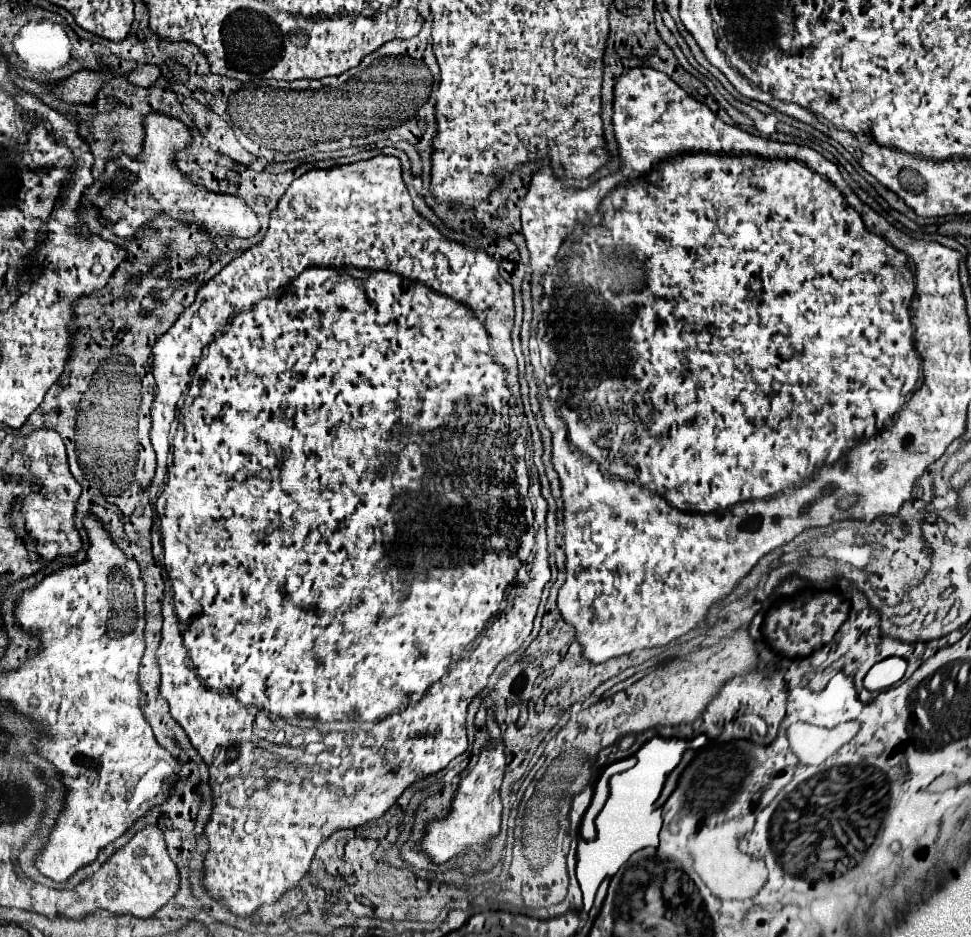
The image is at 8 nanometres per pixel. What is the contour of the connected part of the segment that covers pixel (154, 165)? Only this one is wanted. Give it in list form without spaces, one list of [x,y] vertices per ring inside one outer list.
[[[151,113],[145,119],[145,141],[143,141],[143,161],[133,161],[121,157],[117,161],[107,163],[107,169],[101,177],[105,185],[103,191],[93,193],[87,191],[83,203],[91,201],[95,209],[99,209],[101,217],[113,221],[113,233],[119,237],[135,237],[137,229],[151,221],[157,213],[167,213],[173,219],[181,219],[185,223],[201,223],[207,227],[211,235],[233,235],[233,237],[253,237],[259,231],[259,221],[255,213],[243,203],[243,199],[235,195],[221,195],[201,187],[195,187],[175,165],[173,155],[179,149],[191,145],[189,129],[171,119],[169,115]]]

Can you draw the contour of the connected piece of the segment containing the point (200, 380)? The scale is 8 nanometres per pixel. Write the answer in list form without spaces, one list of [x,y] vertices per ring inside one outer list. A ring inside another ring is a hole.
[[[377,155],[377,157],[373,157],[373,159],[367,159],[367,161],[359,161],[359,163],[349,163],[349,165],[337,165],[337,167],[331,167],[331,169],[311,169],[311,171],[307,171],[307,173],[305,173],[305,175],[301,175],[301,177],[299,177],[299,179],[295,179],[295,181],[293,181],[293,183],[291,183],[291,185],[289,185],[289,189],[287,189],[287,191],[285,191],[285,195],[283,195],[283,197],[281,197],[281,201],[279,201],[279,205],[277,205],[277,209],[275,209],[275,211],[273,211],[273,213],[271,213],[271,221],[269,221],[269,229],[267,229],[267,233],[265,233],[265,237],[263,237],[263,241],[261,241],[261,243],[259,243],[259,245],[255,245],[255,247],[251,247],[251,249],[247,249],[247,251],[245,251],[245,253],[243,253],[243,255],[241,255],[241,257],[237,257],[237,259],[233,259],[233,261],[231,261],[231,263],[229,263],[229,265],[227,265],[227,267],[223,267],[223,269],[221,269],[221,271],[219,271],[219,273],[217,273],[217,275],[215,275],[215,277],[213,277],[213,279],[209,279],[209,281],[207,281],[207,283],[205,283],[205,285],[203,285],[203,287],[201,287],[201,289],[199,289],[199,291],[197,291],[197,297],[195,297],[195,301],[193,301],[193,305],[191,305],[191,307],[187,307],[187,309],[185,309],[185,311],[183,311],[183,313],[181,313],[181,315],[179,315],[179,319],[177,319],[177,321],[175,321],[175,323],[173,323],[173,327],[171,327],[171,329],[169,329],[169,331],[167,331],[167,333],[165,333],[165,335],[161,335],[161,337],[159,337],[159,339],[157,339],[157,343],[155,343],[155,345],[153,345],[153,355],[155,355],[155,365],[153,365],[153,375],[155,375],[155,381],[157,381],[157,397],[155,397],[155,403],[153,403],[153,409],[151,409],[151,419],[153,419],[153,427],[151,427],[151,443],[153,443],[153,449],[155,449],[155,453],[157,453],[157,473],[155,473],[155,479],[153,479],[153,485],[151,485],[151,493],[153,493],[153,497],[155,497],[155,495],[157,495],[157,493],[159,493],[159,491],[161,491],[161,487],[163,487],[163,483],[165,483],[165,475],[167,475],[167,455],[169,455],[169,439],[167,439],[167,435],[169,435],[169,429],[171,429],[171,423],[173,423],[173,419],[175,419],[175,409],[177,409],[177,403],[179,403],[179,399],[181,399],[181,395],[183,395],[183,391],[185,391],[185,389],[187,389],[187,387],[189,387],[189,391],[187,391],[187,397],[185,397],[185,403],[183,403],[183,407],[181,407],[181,411],[179,411],[179,429],[177,429],[177,435],[175,435],[175,441],[173,441],[173,445],[175,445],[175,449],[173,449],[173,467],[169,467],[169,481],[167,481],[167,485],[165,485],[165,491],[163,491],[163,493],[161,493],[161,495],[159,495],[159,499],[157,499],[157,513],[159,513],[159,517],[161,517],[161,529],[163,529],[163,535],[161,535],[161,537],[163,537],[163,549],[165,549],[165,569],[167,569],[167,573],[169,573],[169,577],[171,577],[171,581],[173,581],[173,591],[174,591],[174,598],[165,598],[165,600],[164,600],[164,601],[163,601],[163,603],[162,603],[162,610],[161,610],[161,612],[162,612],[162,616],[163,616],[163,641],[161,641],[161,647],[159,647],[159,651],[157,651],[157,655],[159,655],[159,667],[161,667],[161,695],[163,695],[163,697],[165,697],[165,699],[167,699],[167,701],[169,701],[169,707],[171,707],[171,717],[173,717],[173,719],[175,719],[175,721],[177,721],[177,723],[179,723],[179,725],[181,725],[181,727],[183,727],[183,729],[185,729],[185,731],[187,731],[187,735],[189,735],[189,739],[191,739],[191,745],[193,745],[193,747],[195,747],[195,749],[197,749],[197,751],[199,751],[199,755],[201,755],[201,757],[203,757],[203,761],[205,761],[205,763],[207,763],[207,767],[209,767],[209,775],[211,775],[211,779],[209,779],[209,781],[211,781],[211,787],[213,787],[213,795],[215,795],[215,809],[213,809],[213,815],[211,815],[211,821],[209,821],[209,823],[207,823],[207,827],[205,827],[205,835],[207,835],[207,837],[209,837],[209,841],[211,841],[211,849],[209,849],[209,853],[207,853],[207,857],[205,857],[205,877],[203,877],[203,885],[205,885],[205,887],[207,887],[207,893],[209,893],[209,897],[211,897],[211,899],[215,899],[215,901],[223,901],[223,903],[225,903],[225,905],[227,905],[227,907],[231,907],[231,911],[233,911],[233,913],[235,913],[235,915],[251,915],[251,913],[255,913],[255,911],[257,911],[257,907],[261,907],[261,905],[265,905],[265,903],[275,903],[275,901],[279,901],[279,899],[281,899],[281,897],[283,897],[283,895],[285,895],[285,891],[287,891],[287,889],[289,889],[289,887],[295,887],[295,885],[297,885],[297,883],[299,883],[299,879],[301,879],[301,877],[303,877],[303,875],[305,875],[305,873],[307,873],[307,869],[309,869],[309,863],[311,863],[311,859],[313,859],[313,855],[315,855],[315,849],[317,849],[317,847],[319,847],[319,843],[321,843],[321,841],[325,841],[325,839],[327,839],[327,837],[329,837],[329,835],[331,835],[331,833],[335,833],[335,831],[339,831],[339,829],[353,829],[353,827],[359,827],[359,825],[365,825],[365,823],[369,823],[369,821],[373,821],[373,819],[377,819],[377,817],[381,817],[381,815],[383,815],[383,813],[385,813],[385,811],[387,811],[387,809],[391,809],[391,807],[393,807],[393,805],[395,805],[395,801],[397,801],[397,797],[399,797],[399,795],[401,795],[401,793],[403,793],[403,791],[405,791],[405,789],[407,789],[407,787],[409,787],[409,785],[411,785],[411,783],[415,783],[415,781],[421,781],[421,779],[425,779],[425,777],[429,777],[429,775],[431,775],[431,773],[437,773],[437,771],[439,771],[439,769],[443,769],[443,767],[447,767],[447,765],[449,765],[449,761],[451,761],[451,759],[455,759],[455,757],[457,757],[457,755],[461,755],[461,753],[463,753],[463,751],[465,751],[465,749],[467,749],[467,733],[465,733],[465,715],[467,715],[467,707],[469,707],[469,703],[471,703],[471,699],[473,699],[473,697],[475,697],[475,695],[477,695],[477,693],[479,693],[479,691],[481,691],[481,689],[483,689],[483,687],[485,687],[485,685],[487,685],[487,679],[489,679],[489,675],[491,675],[491,673],[493,673],[493,669],[495,669],[495,667],[497,667],[497,663],[501,663],[501,661],[503,661],[503,659],[505,659],[505,657],[507,657],[507,655],[509,655],[509,653],[513,653],[513,651],[515,651],[515,649],[519,649],[519,647],[521,647],[521,643],[523,643],[523,641],[525,641],[525,637],[527,637],[527,635],[529,635],[529,633],[531,633],[531,629],[533,629],[533,619],[535,619],[535,613],[537,613],[537,607],[539,607],[539,599],[541,599],[541,591],[543,591],[543,587],[545,587],[545,583],[547,583],[547,581],[549,581],[549,577],[551,577],[551,571],[549,571],[549,563],[548,563],[548,556],[549,556],[549,553],[548,553],[548,550],[547,550],[547,535],[546,535],[546,522],[545,522],[545,518],[546,518],[546,515],[545,515],[545,513],[544,513],[544,514],[537,514],[537,515],[539,515],[539,517],[537,517],[537,533],[536,533],[536,536],[535,536],[535,517],[533,517],[533,503],[531,503],[531,497],[529,497],[529,467],[521,467],[521,463],[525,463],[525,457],[523,457],[523,455],[525,455],[525,445],[523,445],[523,439],[521,439],[521,433],[519,433],[519,429],[521,429],[521,425],[523,425],[523,421],[525,421],[525,413],[523,413],[523,401],[521,401],[521,393],[520,393],[520,384],[519,384],[519,374],[518,374],[518,368],[517,368],[517,358],[516,358],[516,355],[515,355],[515,353],[514,353],[514,351],[513,351],[513,349],[511,349],[511,329],[513,329],[513,315],[515,315],[515,311],[513,311],[513,287],[511,287],[511,285],[509,285],[509,283],[507,283],[507,281],[505,281],[505,279],[503,279],[503,277],[501,277],[501,275],[499,275],[499,265],[497,265],[497,263],[495,263],[495,259],[493,259],[493,257],[491,257],[491,255],[487,255],[487,251],[485,251],[485,249],[471,249],[471,247],[465,247],[465,245],[461,245],[461,243],[455,243],[455,241],[449,241],[449,239],[447,239],[447,237],[443,237],[443,235],[441,235],[441,231],[439,231],[439,229],[437,229],[437,227],[435,227],[435,225],[433,225],[433,223],[429,223],[429,221],[427,221],[427,219],[425,219],[425,217],[423,217],[423,215],[419,215],[419,213],[417,213],[417,211],[415,211],[415,207],[413,207],[413,201],[411,201],[411,195],[409,195],[409,191],[407,191],[407,187],[405,187],[405,183],[403,183],[403,177],[401,177],[401,161],[399,161],[399,159],[397,159],[397,157],[391,157],[391,155]],[[345,267],[361,267],[361,269],[379,269],[379,271],[361,271],[361,269],[342,269],[342,268],[345,268]],[[286,287],[287,287],[287,291],[285,291],[285,293],[281,293],[281,295],[276,295],[276,294],[278,294],[278,293],[279,293],[279,292],[280,292],[280,290],[282,290],[282,288],[286,288]],[[207,345],[209,345],[209,355],[207,355],[207,357],[205,357],[205,359],[203,359],[203,361],[201,361],[201,363],[199,363],[199,359],[201,359],[201,353],[203,353],[203,349],[205,349],[205,347],[207,347]],[[197,363],[199,363],[199,367],[197,367],[197,373],[195,373],[195,377],[193,377],[193,381],[191,381],[191,369],[193,369],[193,367],[195,367],[195,365],[197,365]],[[531,553],[533,553],[533,561],[531,561],[531,563],[529,563],[529,583],[527,583],[527,585],[525,585],[525,587],[523,587],[523,591],[521,591],[521,595],[519,595],[519,597],[515,597],[515,601],[513,601],[513,605],[511,605],[511,607],[507,607],[507,609],[505,609],[505,611],[503,611],[503,603],[505,603],[505,601],[507,601],[507,589],[509,589],[509,587],[511,587],[511,585],[515,585],[515,581],[517,581],[517,575],[521,575],[521,569],[523,569],[523,563],[525,563],[525,559],[529,559],[529,557],[531,557]],[[213,689],[217,689],[217,691],[231,691],[231,693],[233,693],[233,695],[235,695],[235,697],[237,697],[237,699],[239,699],[239,701],[241,701],[241,703],[243,703],[243,705],[241,705],[241,703],[237,703],[237,699],[233,699],[233,697],[221,697],[221,695],[219,695],[219,693],[217,693],[217,691],[213,691]],[[386,718],[388,718],[388,719],[387,719],[387,721],[391,721],[391,725],[388,725],[388,729],[389,729],[389,730],[390,730],[390,731],[389,731],[389,733],[385,733],[385,729],[383,729],[383,731],[381,731],[381,729],[379,729],[379,731],[377,731],[377,729],[375,729],[375,731],[373,731],[373,727],[374,727],[374,726],[375,726],[375,725],[376,725],[376,724],[378,724],[378,723],[380,723],[380,722],[381,722],[381,721],[382,721],[382,720],[383,720],[383,727],[385,727],[385,720],[386,720]]]

